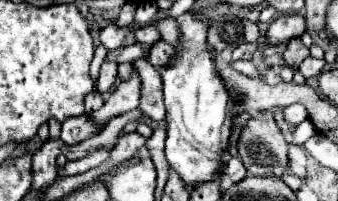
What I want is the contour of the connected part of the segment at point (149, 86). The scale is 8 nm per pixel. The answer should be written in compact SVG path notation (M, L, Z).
M133 60L131 62L137 74L141 76L141 102L139 110L155 122L165 120L165 106L161 104L161 76L149 64L149 60Z

